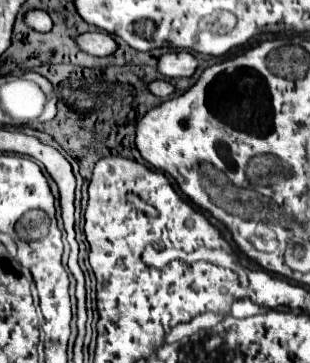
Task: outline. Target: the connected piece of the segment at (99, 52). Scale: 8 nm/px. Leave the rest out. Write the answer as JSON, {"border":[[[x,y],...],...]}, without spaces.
{"border":[[[88,32],[78,38],[78,46],[94,56],[110,56],[118,50],[116,40],[110,34],[100,34],[100,32]]]}

